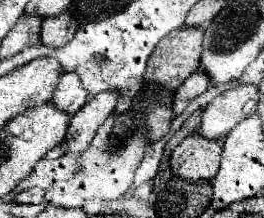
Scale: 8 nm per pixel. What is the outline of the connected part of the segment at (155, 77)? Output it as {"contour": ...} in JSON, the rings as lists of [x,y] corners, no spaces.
{"contour":[[[181,27],[159,41],[147,61],[145,81],[175,91],[201,63],[201,27]]]}

